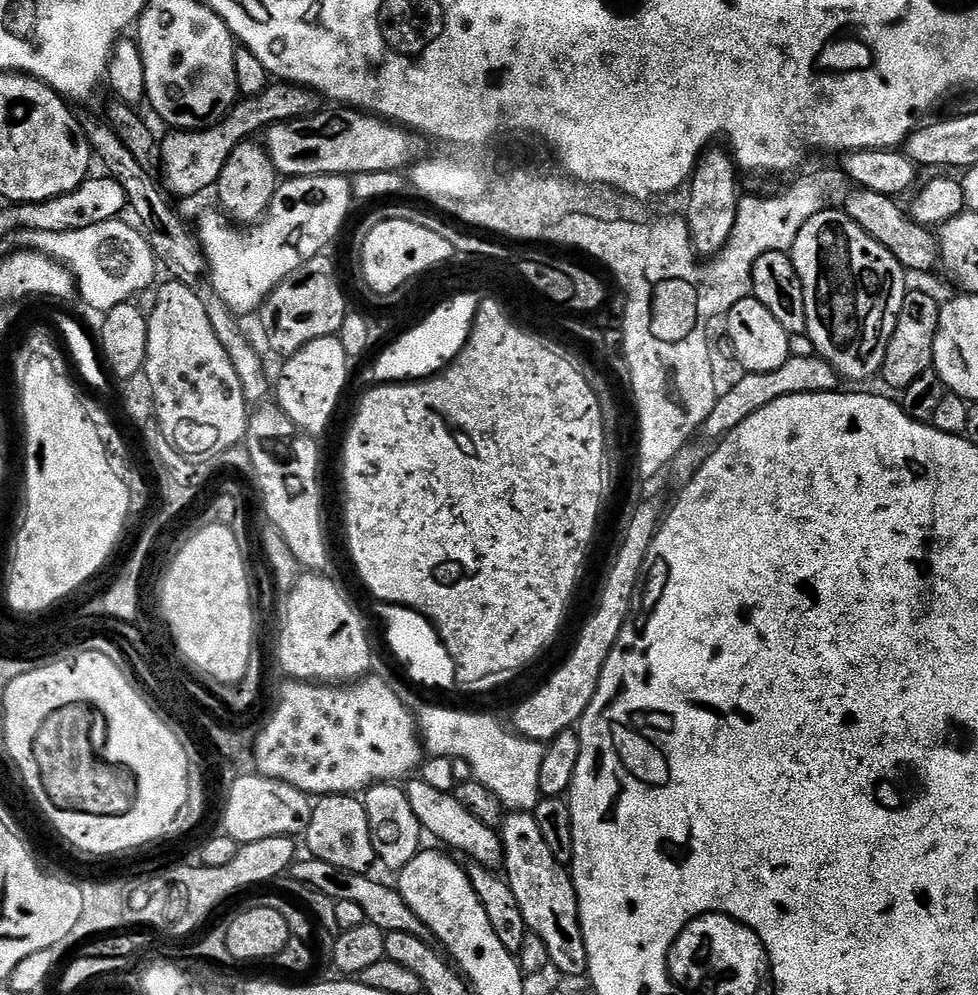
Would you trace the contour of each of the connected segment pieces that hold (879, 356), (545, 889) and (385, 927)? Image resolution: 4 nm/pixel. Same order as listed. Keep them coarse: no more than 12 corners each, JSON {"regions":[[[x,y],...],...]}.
{"regions":[[[843,210],[794,242],[808,336],[881,375],[906,270]],[[533,813],[498,831],[502,872],[548,963],[583,977],[588,955],[571,871]],[[297,859],[291,879],[354,902],[385,934],[426,941],[432,931],[406,906],[399,887],[362,872]]]}

